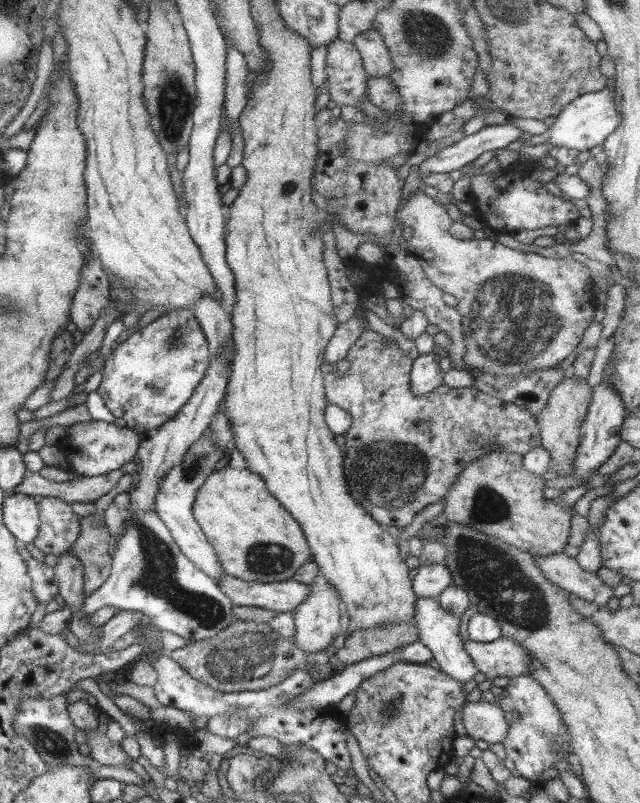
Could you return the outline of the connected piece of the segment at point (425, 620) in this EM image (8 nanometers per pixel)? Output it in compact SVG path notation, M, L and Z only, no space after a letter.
M418 598L415 606L414 625L419 630L419 641L424 643L432 652L433 664L442 671L448 673L454 680L466 684L470 682L478 669L474 666L471 656L464 650L464 642L458 636L460 616L444 610L439 605L437 598Z

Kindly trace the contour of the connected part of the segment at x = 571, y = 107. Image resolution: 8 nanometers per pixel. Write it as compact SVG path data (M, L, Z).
M604 87L598 92L585 92L576 100L573 100L562 112L557 119L546 131L546 133L538 136L532 135L526 145L536 145L545 142L552 143L559 149L574 148L574 150L584 151L603 144L608 136L612 134L621 123L621 114L617 111L616 95L613 87Z

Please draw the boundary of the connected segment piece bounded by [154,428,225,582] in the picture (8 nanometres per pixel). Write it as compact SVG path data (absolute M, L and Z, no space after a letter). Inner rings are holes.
M205 430L204 436L193 444L188 452L185 452L184 458L180 464L177 464L161 480L159 491L156 495L155 513L160 517L168 529L170 529L172 538L180 551L194 563L204 574L207 574L212 580L218 582L221 576L225 575L218 556L214 552L214 547L210 544L208 537L204 534L201 526L197 523L193 515L193 504L196 491L202 486L206 477L216 470L215 465L224 457L224 450L217 448L213 442L213 432Z

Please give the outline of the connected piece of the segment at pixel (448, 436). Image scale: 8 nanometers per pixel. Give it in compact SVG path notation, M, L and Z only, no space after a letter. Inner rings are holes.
M372 330L361 334L346 360L350 365L345 376L338 375L333 364L323 363L325 397L329 404L342 408L352 418L352 427L344 436L342 445L344 476L350 496L384 527L408 526L425 506L445 498L469 461L495 450L496 446L522 457L541 446L538 424L532 414L474 386L451 388L443 384L428 394L416 396L410 386L413 360L402 354L396 342L394 344Z

